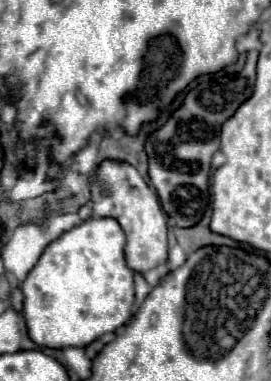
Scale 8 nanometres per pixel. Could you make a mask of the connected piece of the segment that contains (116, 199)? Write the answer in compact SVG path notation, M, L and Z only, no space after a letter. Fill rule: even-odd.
M103 160L97 168L97 174L91 178L89 190L91 190L93 214L111 216L123 226L127 236L125 258L131 270L145 274L147 270L167 260L167 214L165 210L161 210L157 196L149 190L147 182L131 164L117 160ZM105 184L111 184L109 190Z

